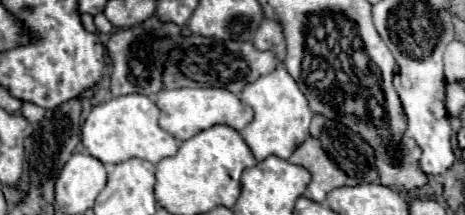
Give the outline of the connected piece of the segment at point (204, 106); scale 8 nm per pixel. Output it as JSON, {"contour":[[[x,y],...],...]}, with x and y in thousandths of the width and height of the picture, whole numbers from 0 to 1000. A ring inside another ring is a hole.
{"contour":[[[353,409],[335,447],[335,493],[344,502],[344,558],[340,558],[344,595],[391,660],[465,577],[486,577],[516,614],[546,549],[542,502],[529,493],[508,437],[482,409],[383,409],[383,419]]]}

